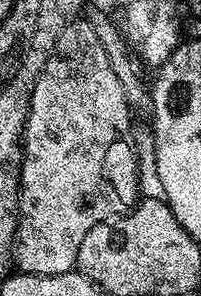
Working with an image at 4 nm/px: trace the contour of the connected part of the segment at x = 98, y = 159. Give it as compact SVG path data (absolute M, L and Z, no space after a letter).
M85 20L70 22L59 36L52 58L44 80L37 85L24 135L20 241L16 246L16 266L24 274L67 274L75 269L84 236L102 222L130 213L140 198L138 158L130 143L132 107L93 24Z

